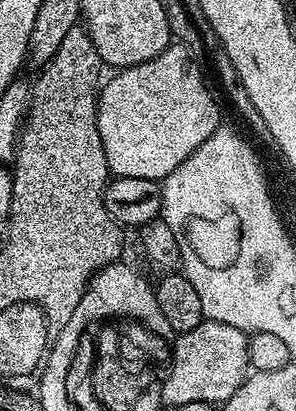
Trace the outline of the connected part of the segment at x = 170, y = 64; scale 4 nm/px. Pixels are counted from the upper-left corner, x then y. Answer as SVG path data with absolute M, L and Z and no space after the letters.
M175 42L161 51L154 59L149 59L147 62L136 64L133 67L120 69L113 74L114 77L110 81L108 79L102 85L98 93L97 125L99 126L100 141L103 142L104 154L107 157L108 168L114 177L147 178L148 180L162 181L173 173L194 150L201 146L217 127L220 127L219 106L213 98L198 66L198 61L192 57L187 47Z

